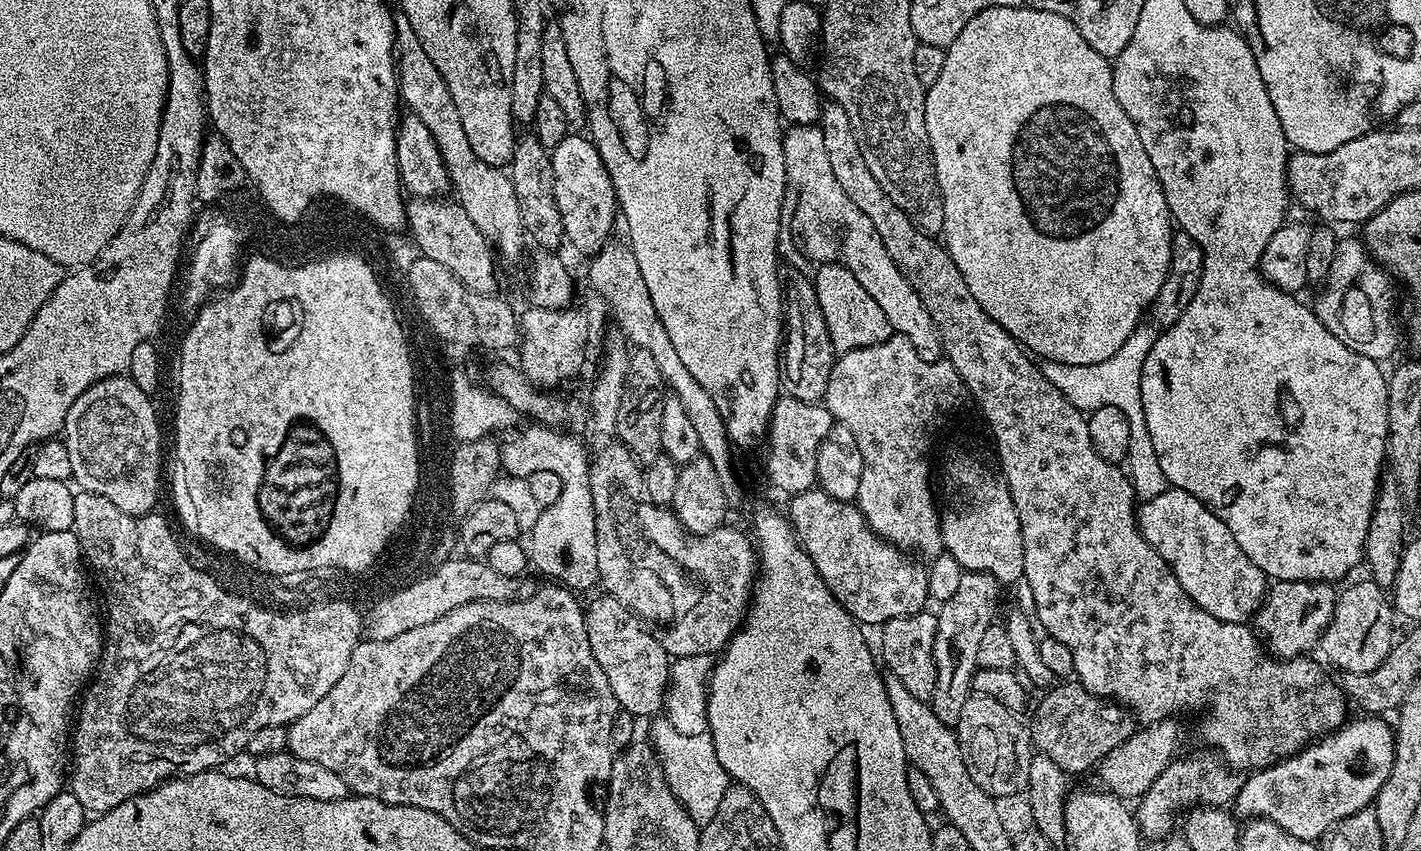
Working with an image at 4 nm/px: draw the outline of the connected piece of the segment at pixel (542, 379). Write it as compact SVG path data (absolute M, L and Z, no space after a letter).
M528 306L524 313L519 313L518 368L531 384L541 389L556 390L563 380L574 379L584 364L588 352L588 320L574 309Z

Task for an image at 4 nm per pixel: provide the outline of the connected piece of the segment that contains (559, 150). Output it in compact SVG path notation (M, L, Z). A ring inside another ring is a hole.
M569 134L565 140L558 142L558 146L551 149L552 165L554 166L554 198L558 198L558 210L562 214L562 226L564 227L564 239L570 245L573 244L580 252L585 252L588 258L602 251L609 243L608 235L612 227L618 224L618 205L614 182L598 154L595 144L584 134Z

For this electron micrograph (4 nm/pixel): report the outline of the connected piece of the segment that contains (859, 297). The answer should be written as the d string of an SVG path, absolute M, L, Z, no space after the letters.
M821 264L815 269L814 283L818 294L818 306L822 306L822 318L826 318L826 330L830 330L830 342L839 354L855 348L874 346L886 342L893 336L890 318L882 314L878 302L866 294L858 278L842 264Z

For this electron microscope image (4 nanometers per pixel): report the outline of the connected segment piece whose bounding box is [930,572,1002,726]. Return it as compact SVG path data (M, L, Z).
M964 572L961 577L961 580L953 586L948 601L936 612L938 634L934 638L934 662L938 670L938 682L935 683L934 694L930 703L934 714L938 714L938 722L949 726L955 726L958 718L962 718L962 706L966 706L969 696L973 695L972 679L978 667L982 636L997 619L996 599L1002 592L1002 585L993 576L985 572Z

